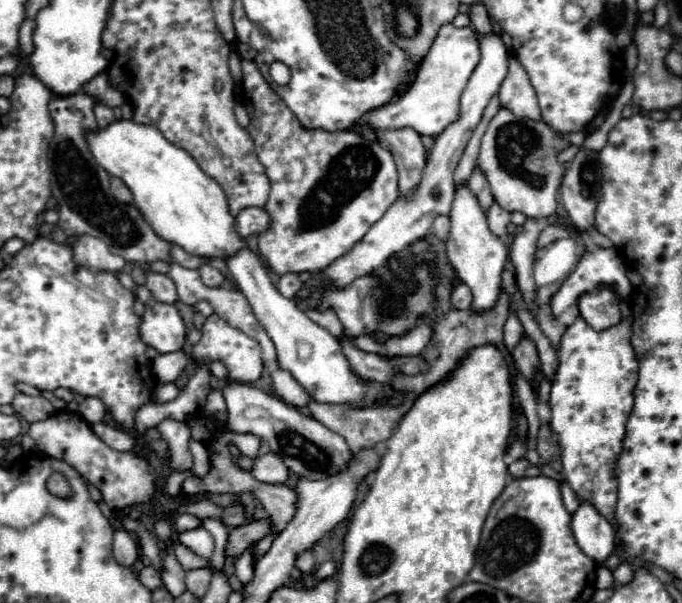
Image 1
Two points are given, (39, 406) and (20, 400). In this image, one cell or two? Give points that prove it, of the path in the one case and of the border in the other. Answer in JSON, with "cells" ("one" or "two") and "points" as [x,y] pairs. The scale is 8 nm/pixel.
{"cells":"one","points":[[29,406]]}

